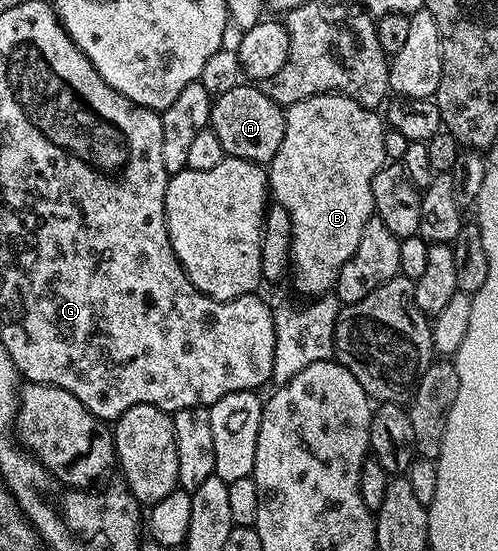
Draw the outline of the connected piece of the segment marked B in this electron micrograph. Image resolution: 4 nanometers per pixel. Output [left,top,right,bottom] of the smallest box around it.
[269,93,388,297]

